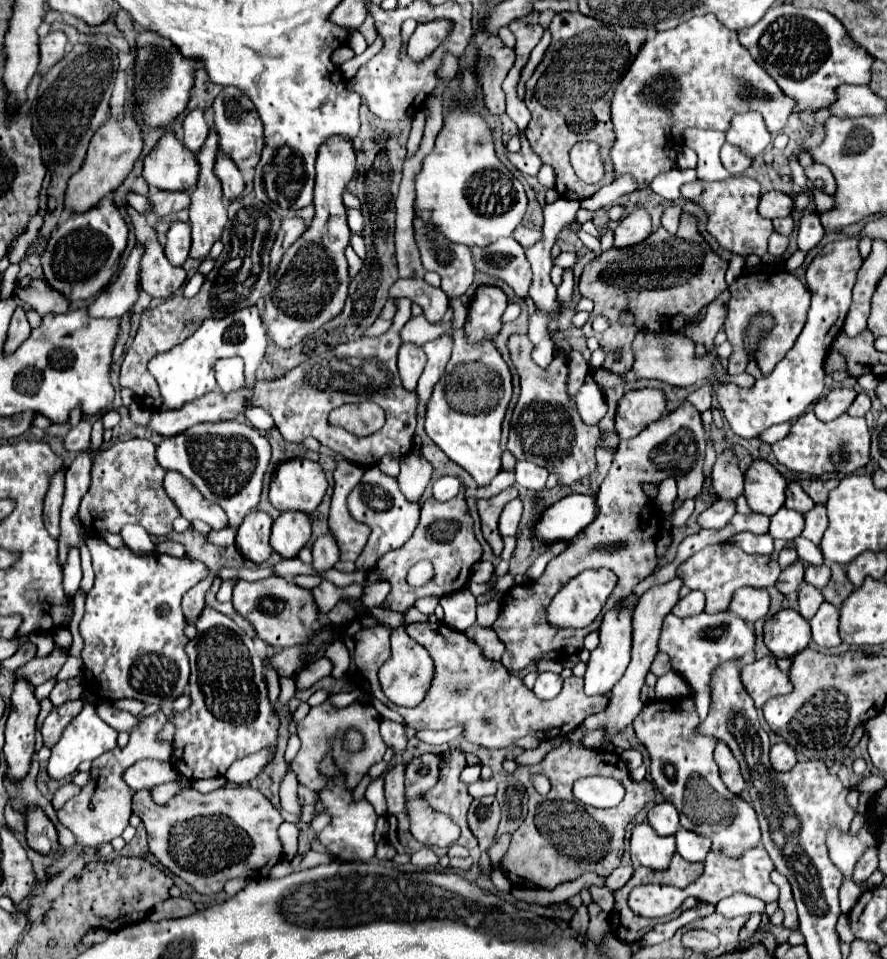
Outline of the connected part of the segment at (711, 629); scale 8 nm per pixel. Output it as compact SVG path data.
M722 611L716 615L700 613L694 617L680 619L672 613L666 615L662 635L660 635L660 651L670 655L672 669L682 675L682 679L696 689L696 711L708 715L708 705L710 705L710 687L708 681L712 677L712 671L716 665L728 661L728 659L742 659L750 649L754 649L756 637L754 631L738 619L732 611Z

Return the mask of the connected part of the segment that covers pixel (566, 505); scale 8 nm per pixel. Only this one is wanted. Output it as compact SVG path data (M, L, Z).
M572 493L554 505L546 507L534 525L534 537L548 547L554 541L568 541L576 537L592 519L596 519L596 497Z

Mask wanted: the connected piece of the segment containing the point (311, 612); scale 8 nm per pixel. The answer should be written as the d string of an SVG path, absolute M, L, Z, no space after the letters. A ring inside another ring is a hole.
M276 575L254 583L236 581L234 593L232 593L232 605L244 619L252 623L256 635L278 651L294 645L302 645L302 647L308 645L314 639L316 625L326 623L326 619L320 615L316 607L316 601L310 589L302 589L292 581L286 581Z

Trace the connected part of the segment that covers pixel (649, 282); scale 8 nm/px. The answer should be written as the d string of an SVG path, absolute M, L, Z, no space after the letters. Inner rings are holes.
M682 213L676 233L668 233L664 227L654 231L644 243L636 247L612 247L594 257L582 271L578 291L582 297L594 301L594 311L582 327L586 337L596 337L606 355L604 369L624 375L634 365L634 357L628 351L638 331L654 335L680 335L688 325L696 325L694 317L704 305L708 305L722 289L728 287L724 281L728 261L712 251L698 231L698 219ZM620 311L632 311L636 315L636 327L620 327ZM602 313L610 319L610 329L604 333L592 331L592 319ZM622 347L622 361L612 361L612 349Z

